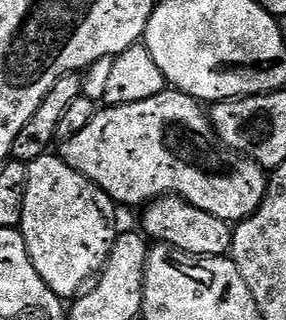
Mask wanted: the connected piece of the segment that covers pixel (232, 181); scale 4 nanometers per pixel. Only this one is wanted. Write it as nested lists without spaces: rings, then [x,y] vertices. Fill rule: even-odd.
[[[167,90],[144,102],[115,104],[95,111],[92,122],[60,149],[63,162],[88,178],[104,194],[113,198],[115,205],[145,206],[163,196],[178,196],[192,206],[227,222],[246,220],[260,206],[266,193],[267,173],[255,160],[239,156],[220,143],[210,127],[207,109],[188,94]]]

